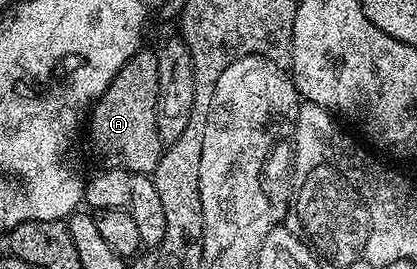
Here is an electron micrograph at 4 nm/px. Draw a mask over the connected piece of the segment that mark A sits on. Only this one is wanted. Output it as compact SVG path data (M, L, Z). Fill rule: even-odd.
M141 50L133 54L110 86L93 103L86 120L86 132L96 152L109 168L123 168L129 174L155 173L162 155L158 134L158 56L155 51Z

